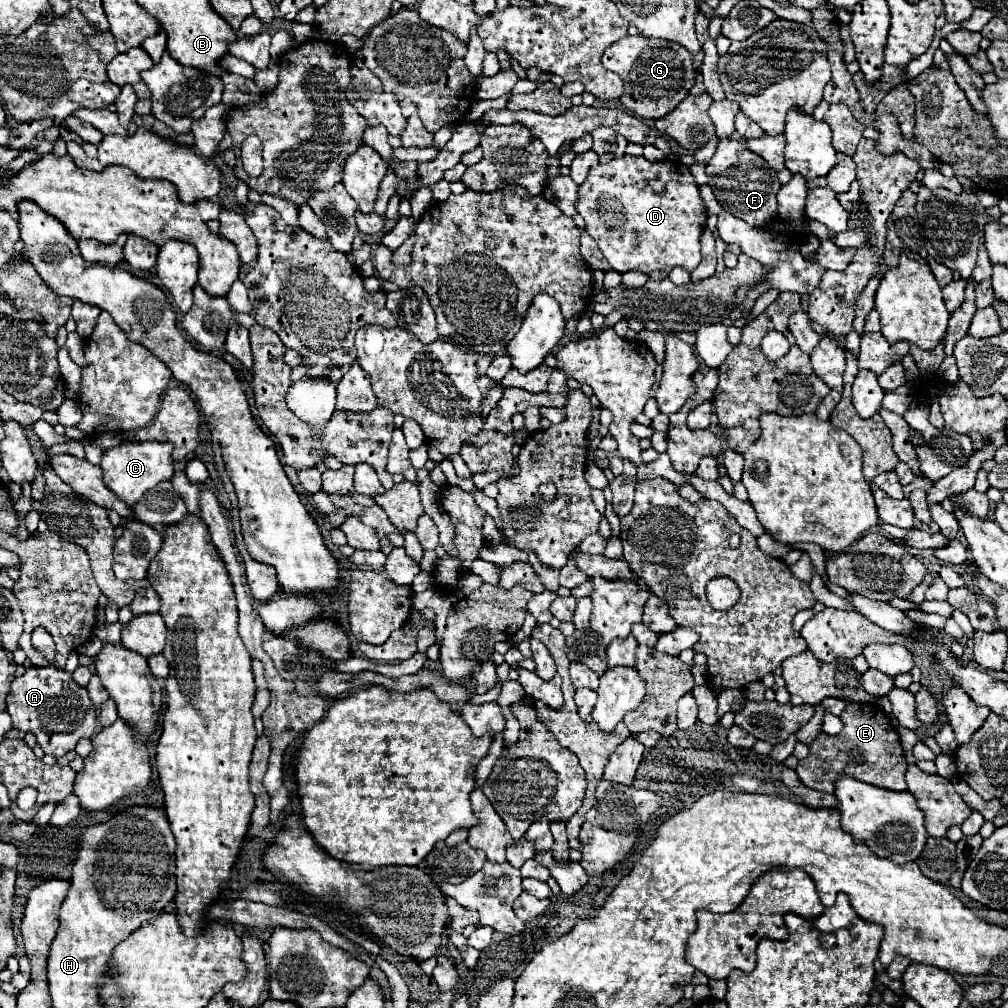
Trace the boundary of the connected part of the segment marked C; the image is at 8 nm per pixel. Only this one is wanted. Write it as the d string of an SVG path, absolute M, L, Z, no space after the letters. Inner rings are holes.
M129 441L111 447L103 453L103 459L99 463L103 469L103 481L117 497L121 497L125 503L133 507L143 497L143 493L153 489L157 483L173 477L175 469L173 469L171 451L173 451L171 443L159 443L159 441L145 441L145 443Z

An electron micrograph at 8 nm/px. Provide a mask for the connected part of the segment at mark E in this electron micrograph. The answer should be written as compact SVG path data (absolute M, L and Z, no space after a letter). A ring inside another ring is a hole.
M849 703L841 713L841 721L843 729L839 735L831 737L827 733L819 733L815 741L809 745L809 755L799 761L795 771L803 781L803 785L815 791L833 793L835 781L841 775L849 775L853 779L889 791L907 791L905 783L907 763L889 715L875 703L863 703L863 705Z

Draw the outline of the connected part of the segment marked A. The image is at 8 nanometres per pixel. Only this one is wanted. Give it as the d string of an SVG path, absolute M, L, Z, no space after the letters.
M53 663L47 667L31 667L11 683L7 713L13 719L13 729L33 733L37 745L53 757L63 757L73 751L77 741L91 737L97 727L97 711L87 695L87 689L77 685L71 673Z

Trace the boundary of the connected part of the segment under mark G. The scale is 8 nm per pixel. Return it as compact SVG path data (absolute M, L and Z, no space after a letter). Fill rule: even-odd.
M641 33L633 37L625 35L623 39L607 47L603 53L603 65L623 79L623 93L619 97L623 107L635 117L651 121L671 113L687 97L687 83L691 91L697 77L691 53L685 47Z

